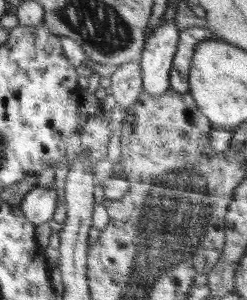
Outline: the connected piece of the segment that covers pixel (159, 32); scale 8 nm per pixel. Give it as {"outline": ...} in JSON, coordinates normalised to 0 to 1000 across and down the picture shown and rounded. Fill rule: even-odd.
{"outline":[[[652,63],[656,80],[628,90],[587,140],[587,167],[567,193],[579,297],[611,323],[644,323],[684,297],[684,250],[700,197],[725,150],[725,97],[709,63]]]}

